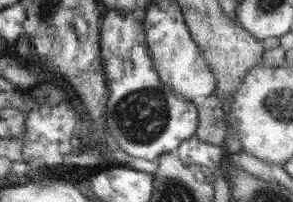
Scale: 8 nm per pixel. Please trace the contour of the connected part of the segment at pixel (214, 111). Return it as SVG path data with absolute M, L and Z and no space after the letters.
M214 94L197 102L199 126L195 136L203 142L224 145L227 136L225 112L220 98Z

